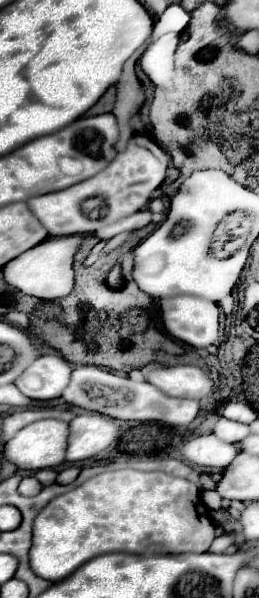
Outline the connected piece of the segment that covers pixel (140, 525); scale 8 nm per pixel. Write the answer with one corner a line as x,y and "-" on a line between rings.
115,470
115,472
103,472
75,490
57,496
51,500
35,518
33,522
33,546
29,552
31,570
49,580
59,582
65,580
71,572
75,572
81,564
87,560
109,554
109,552
127,552
127,554
147,554
157,546
159,554
181,554
181,552
207,552
213,538
215,538
215,526
209,520
207,508
199,508
199,486
185,480
175,478
165,472
141,472
141,470

